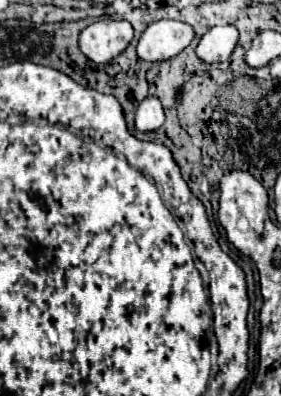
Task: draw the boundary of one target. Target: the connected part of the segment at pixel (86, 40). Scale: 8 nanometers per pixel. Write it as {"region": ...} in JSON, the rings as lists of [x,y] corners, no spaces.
{"region":[[[104,18],[92,22],[80,32],[78,44],[82,54],[94,64],[104,64],[116,58],[130,44],[134,30],[126,20]]]}

